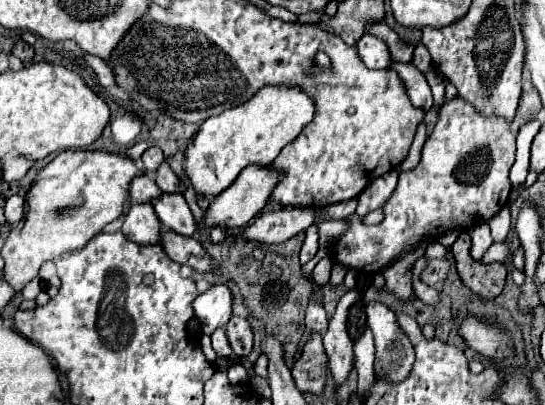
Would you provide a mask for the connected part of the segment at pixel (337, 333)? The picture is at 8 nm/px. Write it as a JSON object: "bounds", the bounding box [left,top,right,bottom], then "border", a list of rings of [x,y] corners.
{"bounds":[324,289,358,387],"border":[[[352,289],[350,293],[346,293],[340,303],[338,303],[338,309],[336,309],[336,315],[330,319],[328,323],[328,331],[324,333],[324,349],[326,349],[326,355],[328,355],[328,367],[330,367],[330,373],[332,373],[332,379],[336,383],[336,387],[340,387],[352,367],[354,367],[354,353],[352,353],[352,341],[346,333],[346,315],[348,315],[348,309],[350,305],[358,299],[358,291]]]}

